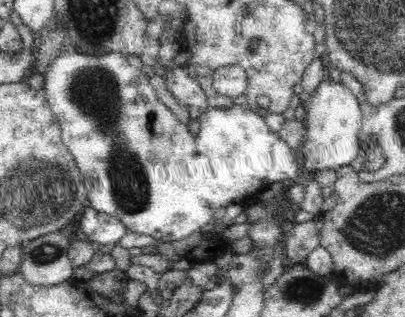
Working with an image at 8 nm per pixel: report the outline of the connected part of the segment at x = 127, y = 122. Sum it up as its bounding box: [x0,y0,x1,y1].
[43,46,301,242]

